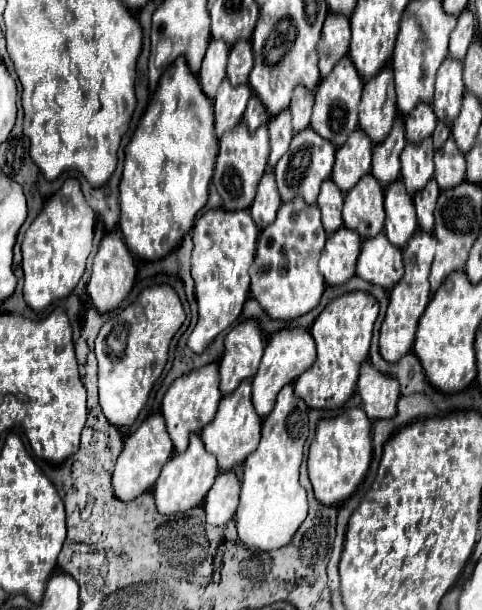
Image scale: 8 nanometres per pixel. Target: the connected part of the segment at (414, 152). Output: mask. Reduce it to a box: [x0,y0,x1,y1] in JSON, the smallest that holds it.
[401,138,435,194]

